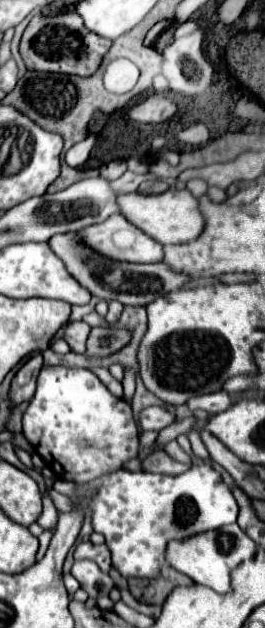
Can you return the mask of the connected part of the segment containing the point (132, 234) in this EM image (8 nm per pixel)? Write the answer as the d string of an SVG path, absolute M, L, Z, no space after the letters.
M123 214L113 216L105 224L85 228L85 242L101 254L121 258L125 262L161 262L165 258L163 244L131 224Z

